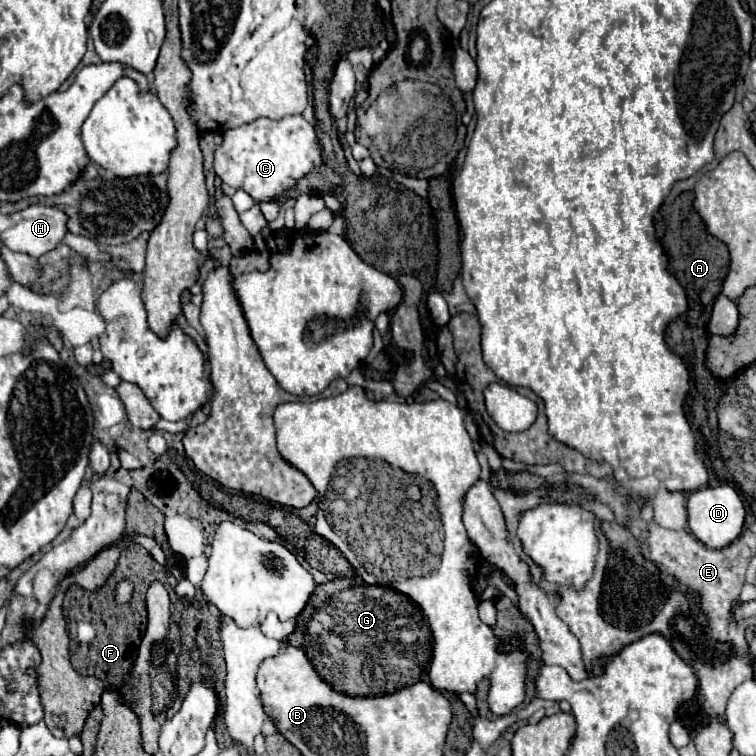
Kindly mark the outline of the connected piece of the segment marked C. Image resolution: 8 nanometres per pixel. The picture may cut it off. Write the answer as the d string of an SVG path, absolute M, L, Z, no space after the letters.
M284 116L282 120L256 118L244 126L224 132L222 144L214 152L216 176L232 186L248 192L256 202L270 202L286 196L300 178L322 164L322 148L314 126L304 116Z

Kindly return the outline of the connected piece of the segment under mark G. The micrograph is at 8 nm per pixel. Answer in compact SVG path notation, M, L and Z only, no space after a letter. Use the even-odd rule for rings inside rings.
M346 578L322 584L322 594L312 596L314 600L300 612L296 630L286 642L304 650L324 682L350 696L382 696L426 680L430 658L424 660L420 648L430 642L430 628L420 606L394 588L370 586L362 580L360 596L340 596L340 592L348 592L348 584ZM316 622L322 622L322 638L312 634ZM408 654L414 654L414 658L408 658Z

